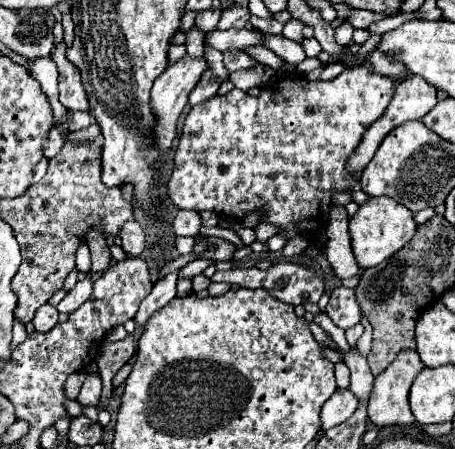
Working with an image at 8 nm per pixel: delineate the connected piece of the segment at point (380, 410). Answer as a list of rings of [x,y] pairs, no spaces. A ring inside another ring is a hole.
[[[404,349],[398,353],[398,357],[374,379],[374,387],[372,387],[372,395],[370,395],[370,401],[368,401],[368,419],[378,425],[378,427],[384,427],[384,425],[412,425],[414,423],[414,415],[410,411],[410,405],[408,405],[408,391],[410,391],[410,385],[412,381],[416,379],[416,375],[424,369],[420,357],[416,351],[412,349]]]

